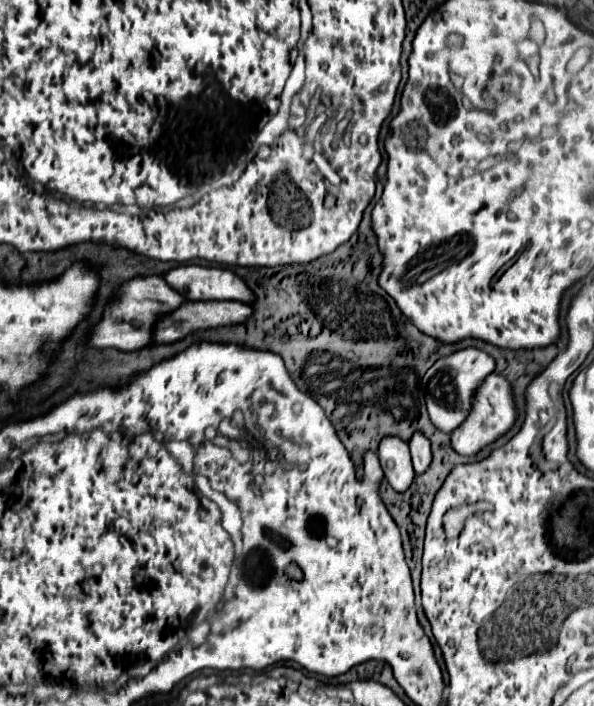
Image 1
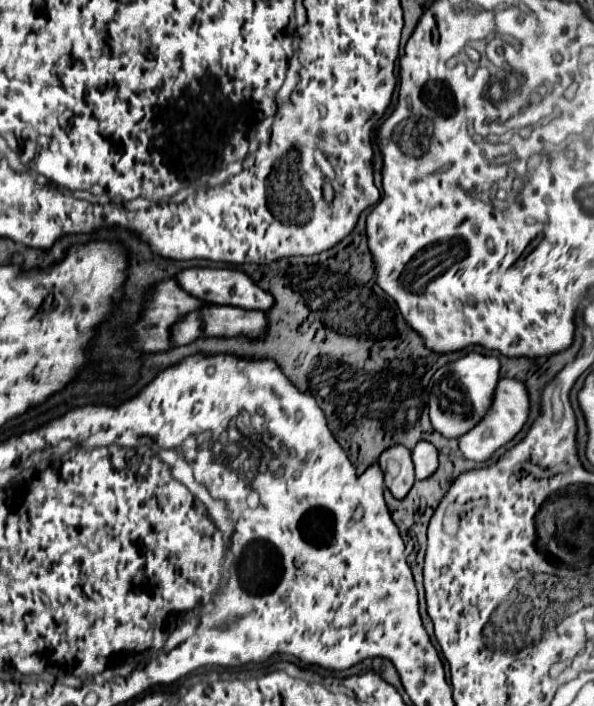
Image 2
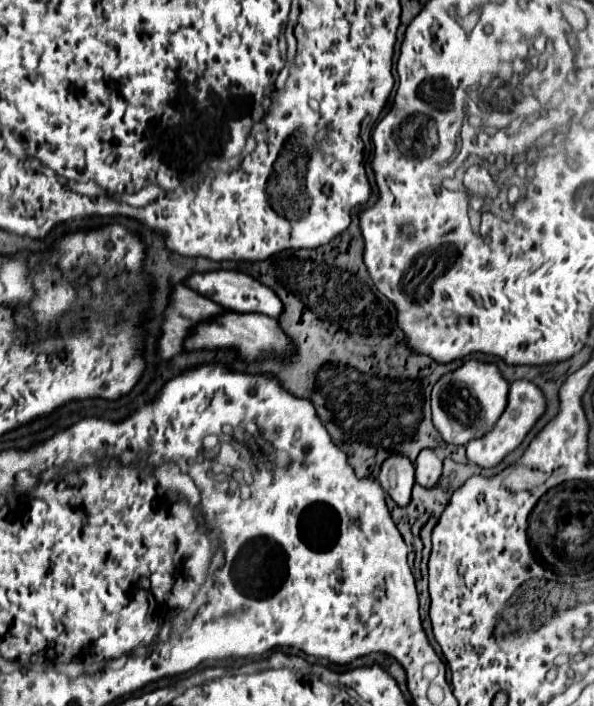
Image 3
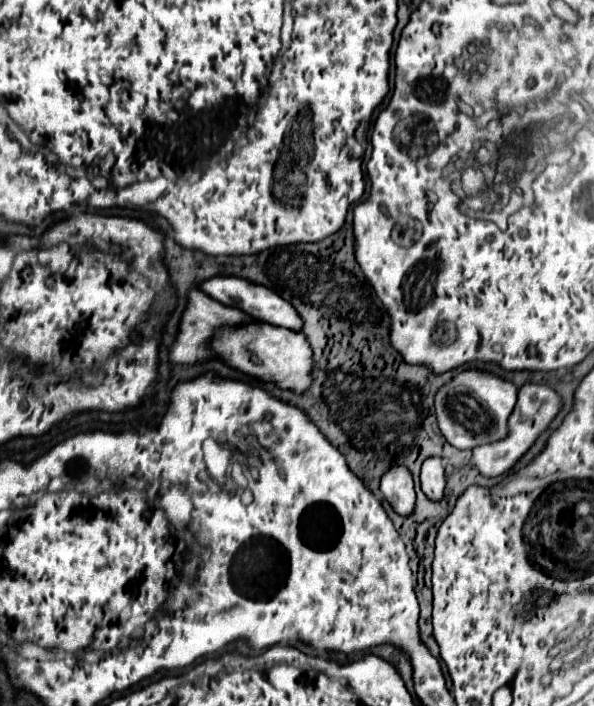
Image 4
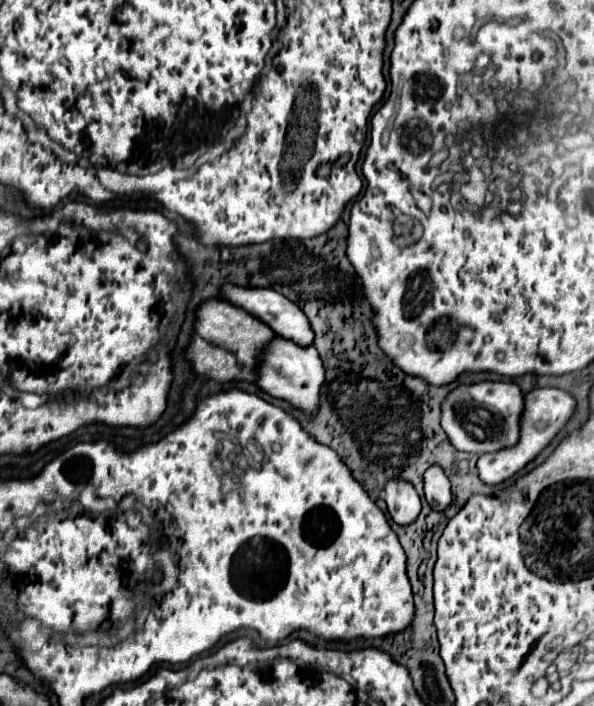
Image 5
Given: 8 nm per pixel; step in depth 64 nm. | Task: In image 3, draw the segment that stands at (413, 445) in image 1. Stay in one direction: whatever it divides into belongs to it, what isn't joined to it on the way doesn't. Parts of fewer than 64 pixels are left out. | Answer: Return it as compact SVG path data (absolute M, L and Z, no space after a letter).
M424 448L416 458L416 482L430 488L438 482L442 474L442 460L438 458L434 448Z

